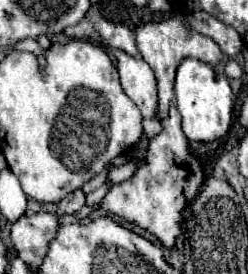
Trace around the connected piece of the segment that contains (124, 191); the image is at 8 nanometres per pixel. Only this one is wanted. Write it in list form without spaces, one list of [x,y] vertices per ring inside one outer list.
[[[171,103],[167,117],[155,117],[161,121],[161,133],[149,139],[145,157],[139,161],[137,171],[127,181],[113,185],[109,193],[99,201],[99,207],[111,217],[117,217],[121,223],[127,221],[141,227],[143,231],[151,233],[163,247],[173,249],[177,237],[181,235],[183,211],[203,189],[205,171],[201,161],[189,149],[189,141],[181,131],[181,115],[177,113],[175,105]]]

